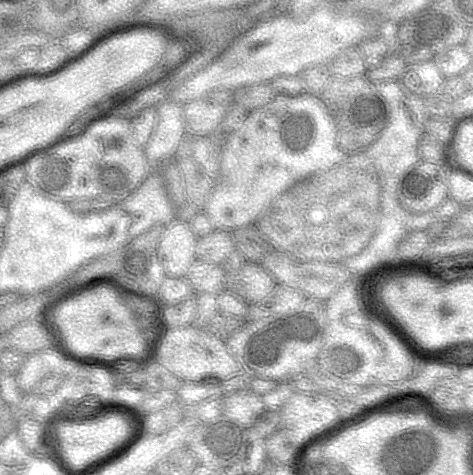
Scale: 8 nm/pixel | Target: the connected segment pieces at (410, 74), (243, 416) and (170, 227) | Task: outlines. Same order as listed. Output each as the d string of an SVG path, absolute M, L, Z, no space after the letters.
M433 60L406 66L397 79L405 89L421 98L436 96L443 80Z
M251 390L224 396L224 416L244 429L253 426L259 415L268 410L261 396Z
M172 221L167 225L158 248L158 258L165 276L183 278L195 259L197 239L188 222Z

